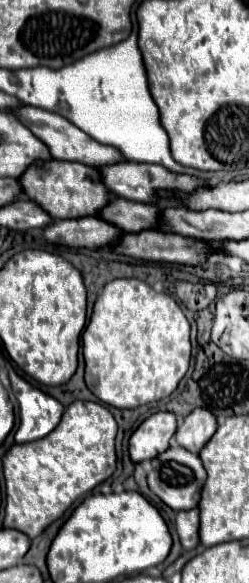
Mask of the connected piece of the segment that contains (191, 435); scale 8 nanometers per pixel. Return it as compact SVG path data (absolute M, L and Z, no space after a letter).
M195 408L183 420L183 424L179 424L175 440L179 446L193 450L197 454L215 432L217 432L217 418L205 408Z

